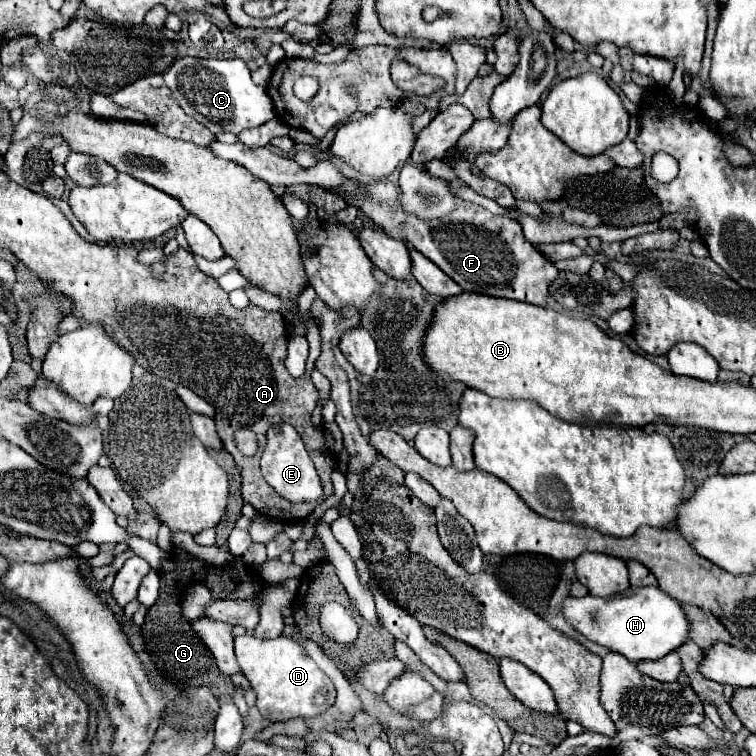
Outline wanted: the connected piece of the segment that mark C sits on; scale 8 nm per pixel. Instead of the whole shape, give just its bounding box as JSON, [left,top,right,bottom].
[163,57,275,135]

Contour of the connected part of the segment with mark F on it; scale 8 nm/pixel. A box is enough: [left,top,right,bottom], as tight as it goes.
[325,179,559,307]

